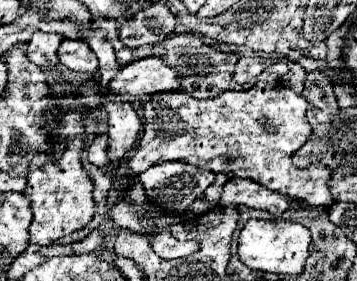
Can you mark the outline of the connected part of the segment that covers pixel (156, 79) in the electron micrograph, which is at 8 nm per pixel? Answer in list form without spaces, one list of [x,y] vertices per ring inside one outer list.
[[[146,56],[146,58],[140,58],[128,66],[124,66],[118,76],[110,82],[110,92],[116,94],[116,100],[138,100],[138,98],[144,98],[148,94],[154,94],[154,92],[168,92],[168,90],[178,90],[180,88],[180,74],[170,68],[166,64],[166,60],[162,56]]]

